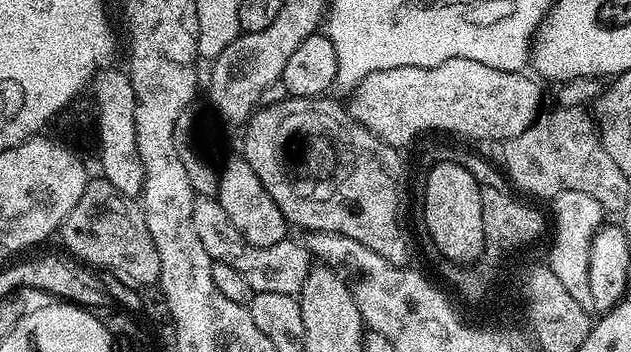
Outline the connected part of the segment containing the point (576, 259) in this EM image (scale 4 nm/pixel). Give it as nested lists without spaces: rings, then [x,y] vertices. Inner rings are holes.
[[[569,190],[557,194],[553,198],[555,204],[555,241],[551,244],[551,260],[549,267],[561,286],[569,290],[570,296],[578,305],[588,310],[593,309],[593,297],[589,290],[589,250],[595,232],[605,223],[605,213],[597,202],[597,198],[589,198],[589,194],[581,194],[577,190]]]

